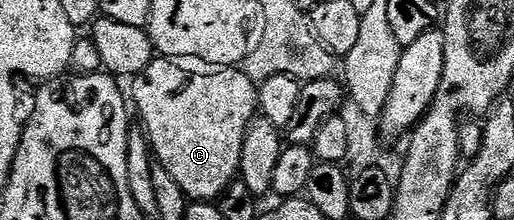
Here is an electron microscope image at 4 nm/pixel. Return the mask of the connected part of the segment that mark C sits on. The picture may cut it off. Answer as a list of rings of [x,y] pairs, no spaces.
[[[156,57],[151,60],[150,65],[144,69],[140,75],[134,76],[131,87],[130,98],[133,100],[133,107],[139,110],[139,115],[147,125],[146,134],[151,141],[151,149],[158,166],[164,167],[173,177],[173,181],[179,186],[180,191],[191,201],[215,201],[222,196],[230,183],[234,183],[239,175],[239,166],[241,165],[241,147],[245,145],[245,133],[251,120],[256,118],[257,108],[259,106],[259,93],[257,90],[256,80],[251,79],[243,72],[242,69],[211,69],[208,75],[202,75],[201,72],[195,71],[190,75],[186,71],[186,66],[180,65],[176,60],[170,57]]]

